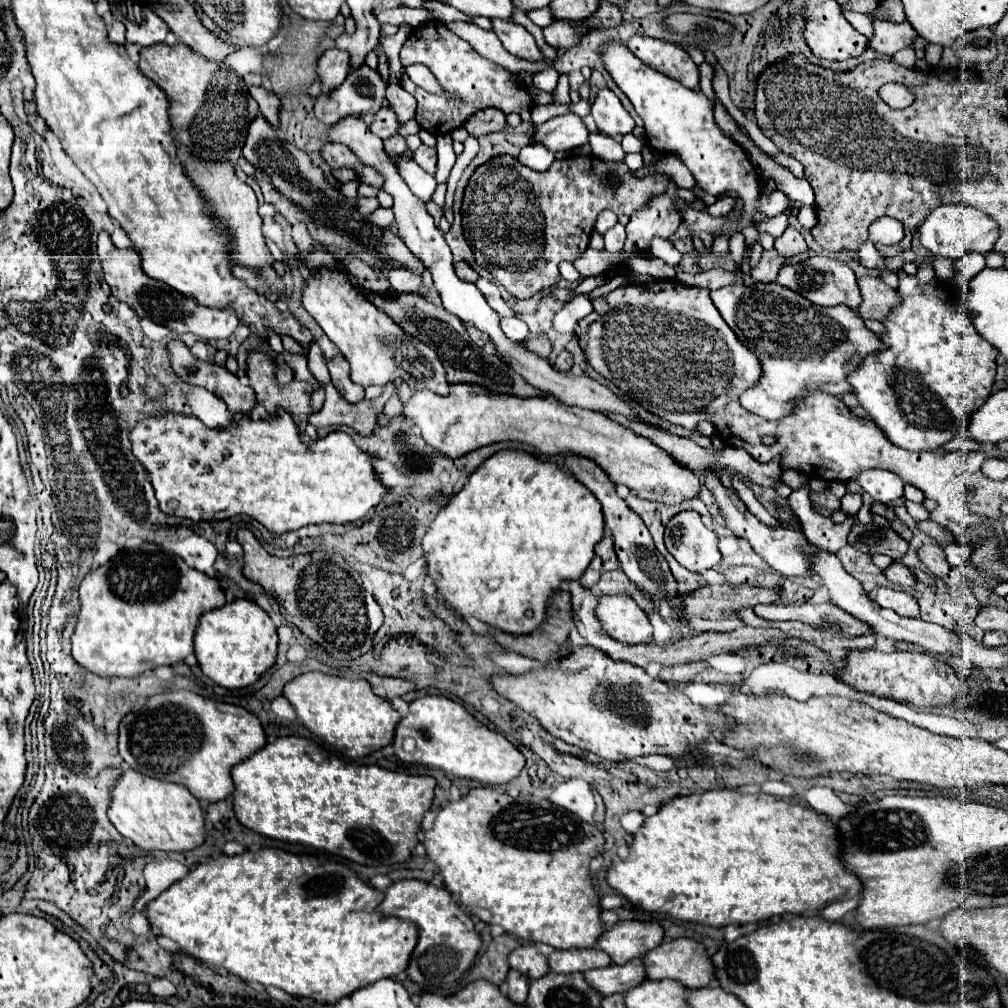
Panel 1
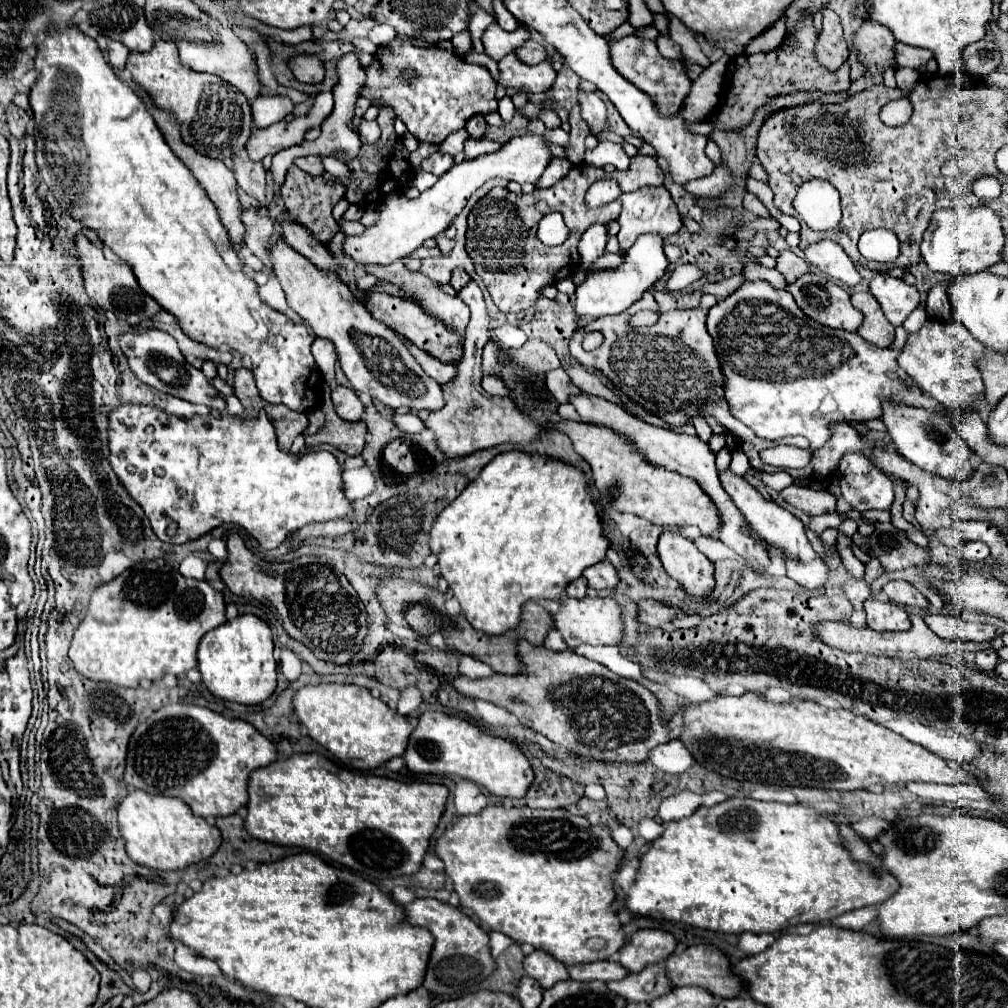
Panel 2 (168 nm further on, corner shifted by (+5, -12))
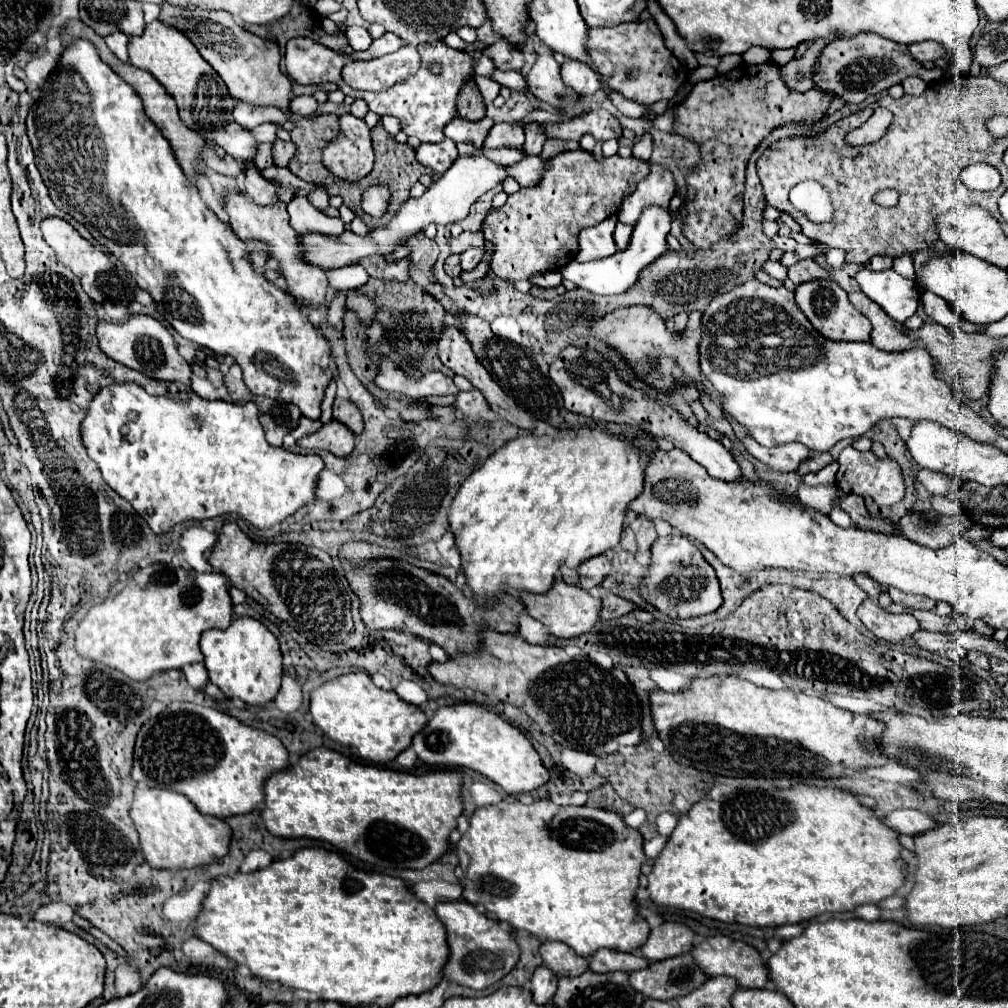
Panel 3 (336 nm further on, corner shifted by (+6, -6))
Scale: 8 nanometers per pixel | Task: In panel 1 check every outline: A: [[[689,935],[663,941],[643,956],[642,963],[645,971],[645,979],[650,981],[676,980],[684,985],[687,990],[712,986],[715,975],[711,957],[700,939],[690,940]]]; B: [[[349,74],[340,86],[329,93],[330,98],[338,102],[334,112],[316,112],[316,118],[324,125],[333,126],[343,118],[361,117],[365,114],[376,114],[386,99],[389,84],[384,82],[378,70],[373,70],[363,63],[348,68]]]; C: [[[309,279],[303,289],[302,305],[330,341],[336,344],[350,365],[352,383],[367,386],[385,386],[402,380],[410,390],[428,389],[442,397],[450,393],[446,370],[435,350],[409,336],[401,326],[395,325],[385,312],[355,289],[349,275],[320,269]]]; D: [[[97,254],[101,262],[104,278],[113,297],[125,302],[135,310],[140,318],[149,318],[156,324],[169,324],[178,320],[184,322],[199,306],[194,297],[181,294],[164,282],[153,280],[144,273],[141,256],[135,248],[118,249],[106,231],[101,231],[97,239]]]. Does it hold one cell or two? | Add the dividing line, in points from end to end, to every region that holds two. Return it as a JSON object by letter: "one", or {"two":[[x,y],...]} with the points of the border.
{"A":"one","B":"one","C":"one","D":"one"}

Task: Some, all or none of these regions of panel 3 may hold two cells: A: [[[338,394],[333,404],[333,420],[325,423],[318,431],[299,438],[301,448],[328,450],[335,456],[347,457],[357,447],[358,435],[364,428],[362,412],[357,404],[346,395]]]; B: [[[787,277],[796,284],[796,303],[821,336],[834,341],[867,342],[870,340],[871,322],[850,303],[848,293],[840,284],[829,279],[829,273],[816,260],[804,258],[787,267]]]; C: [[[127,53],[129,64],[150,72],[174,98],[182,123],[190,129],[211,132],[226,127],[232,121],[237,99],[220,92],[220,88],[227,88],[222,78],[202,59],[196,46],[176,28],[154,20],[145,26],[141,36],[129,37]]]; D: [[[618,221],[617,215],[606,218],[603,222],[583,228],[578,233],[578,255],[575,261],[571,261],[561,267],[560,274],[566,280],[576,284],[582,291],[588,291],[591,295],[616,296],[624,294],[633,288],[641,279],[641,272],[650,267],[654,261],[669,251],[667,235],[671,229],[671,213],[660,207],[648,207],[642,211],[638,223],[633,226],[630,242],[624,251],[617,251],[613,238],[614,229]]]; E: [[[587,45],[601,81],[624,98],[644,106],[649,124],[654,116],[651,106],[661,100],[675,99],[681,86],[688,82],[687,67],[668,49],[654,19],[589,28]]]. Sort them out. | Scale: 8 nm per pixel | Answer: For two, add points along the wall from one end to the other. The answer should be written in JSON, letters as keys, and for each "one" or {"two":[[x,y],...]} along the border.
{"A":{"two":[[334,419],[341,421],[357,436]]},"B":{"two":[[828,279],[809,279],[797,285]]},"C":"one","D":{"two":[[617,252],[590,261],[575,261]]},"E":"one"}

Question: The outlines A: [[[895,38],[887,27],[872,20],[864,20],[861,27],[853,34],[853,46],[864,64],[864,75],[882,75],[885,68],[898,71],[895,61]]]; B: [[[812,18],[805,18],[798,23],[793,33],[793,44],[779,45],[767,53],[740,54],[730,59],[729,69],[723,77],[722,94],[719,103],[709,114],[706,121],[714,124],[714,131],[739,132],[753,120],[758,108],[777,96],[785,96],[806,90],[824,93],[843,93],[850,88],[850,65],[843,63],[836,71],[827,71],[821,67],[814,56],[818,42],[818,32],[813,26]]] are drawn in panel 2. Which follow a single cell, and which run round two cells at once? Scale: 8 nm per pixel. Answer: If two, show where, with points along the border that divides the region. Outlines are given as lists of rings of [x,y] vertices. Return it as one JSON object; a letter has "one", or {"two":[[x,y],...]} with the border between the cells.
{"A":"one","B":"one"}

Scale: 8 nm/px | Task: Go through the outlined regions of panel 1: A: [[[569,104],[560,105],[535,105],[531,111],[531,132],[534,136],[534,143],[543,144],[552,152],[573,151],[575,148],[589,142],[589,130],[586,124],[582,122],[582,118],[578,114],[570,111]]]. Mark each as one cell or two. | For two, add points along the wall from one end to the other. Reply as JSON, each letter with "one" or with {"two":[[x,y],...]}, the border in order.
{"A":{"two":[[570,112],[550,117],[533,127]]}}

